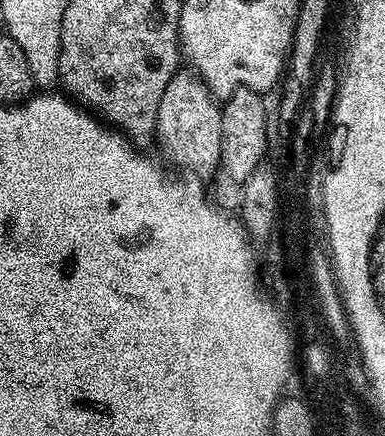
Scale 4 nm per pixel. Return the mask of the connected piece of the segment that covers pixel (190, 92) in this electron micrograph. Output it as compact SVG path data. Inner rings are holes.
M177 72L171 79L171 83L167 83L167 91L163 91L163 99L159 102L155 145L165 152L164 160L170 166L178 165L183 169L181 171L194 169L197 173L209 173L221 164L223 143L221 105L209 92L200 76L196 72L188 72Z

